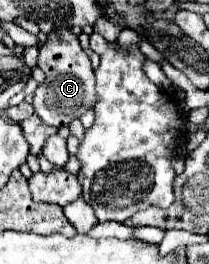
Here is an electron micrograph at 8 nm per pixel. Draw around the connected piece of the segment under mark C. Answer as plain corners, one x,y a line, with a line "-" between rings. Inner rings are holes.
52,30
48,34
48,40
40,48
38,56
38,68
44,70
46,78
38,88
34,90
34,112
36,116
48,124
48,126
68,126
70,120
80,118
86,110
92,108
96,102
96,90
94,90
94,72
90,66
88,54
82,50
78,38
68,30

